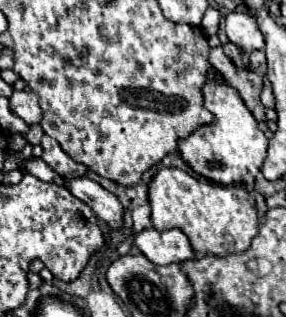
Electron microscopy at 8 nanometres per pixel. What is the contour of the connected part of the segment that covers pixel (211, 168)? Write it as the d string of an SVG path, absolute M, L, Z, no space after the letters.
M206 82L202 86L204 108L216 118L212 124L198 126L190 136L178 140L180 158L200 176L216 184L254 184L268 150L268 138L260 132L256 118L246 108L242 96L230 84Z

